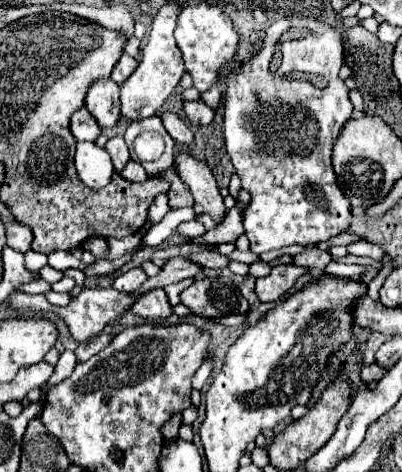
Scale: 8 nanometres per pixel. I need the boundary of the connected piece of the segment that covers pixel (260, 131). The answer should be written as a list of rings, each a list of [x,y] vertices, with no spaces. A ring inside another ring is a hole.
[[[284,17],[278,19],[274,23],[270,23],[264,31],[264,37],[256,49],[256,53],[252,55],[252,59],[248,63],[242,63],[238,69],[230,67],[228,75],[226,75],[226,91],[224,91],[224,143],[226,143],[226,151],[230,155],[230,161],[236,169],[236,175],[242,179],[242,189],[250,191],[252,201],[248,203],[248,207],[244,209],[244,231],[246,237],[250,239],[250,251],[254,251],[256,255],[264,253],[264,251],[272,251],[272,249],[280,249],[286,245],[310,245],[310,243],[320,243],[320,241],[328,241],[330,237],[346,231],[350,227],[352,221],[352,213],[350,213],[350,203],[346,199],[346,195],[340,191],[340,187],[336,185],[336,177],[332,171],[332,147],[338,139],[340,129],[344,127],[344,123],[348,121],[348,117],[352,115],[352,103],[348,97],[348,87],[346,83],[338,77],[338,71],[344,63],[344,45],[342,45],[342,35],[338,29],[330,27],[328,23],[322,21],[314,21],[314,19],[298,19],[298,17]],[[298,29],[306,29],[302,31],[304,35],[290,35],[290,31],[298,31]]]

